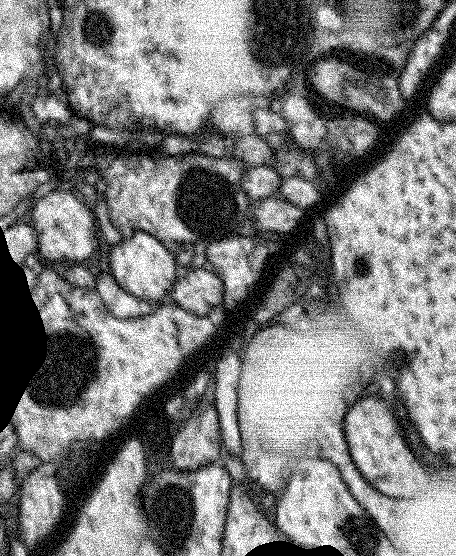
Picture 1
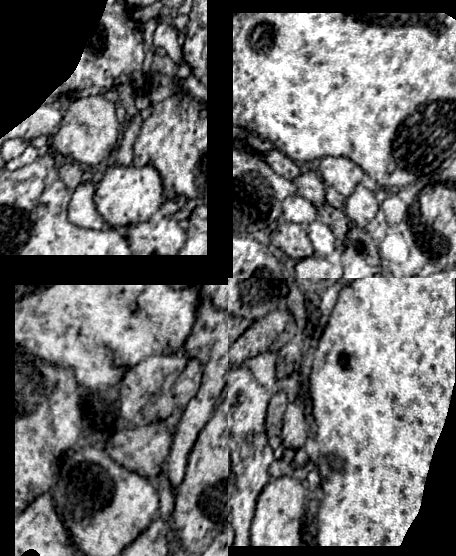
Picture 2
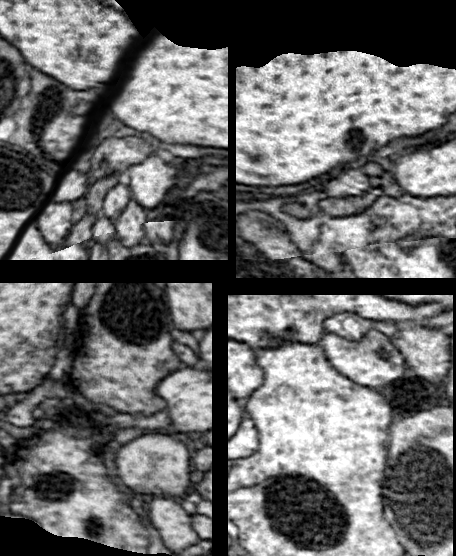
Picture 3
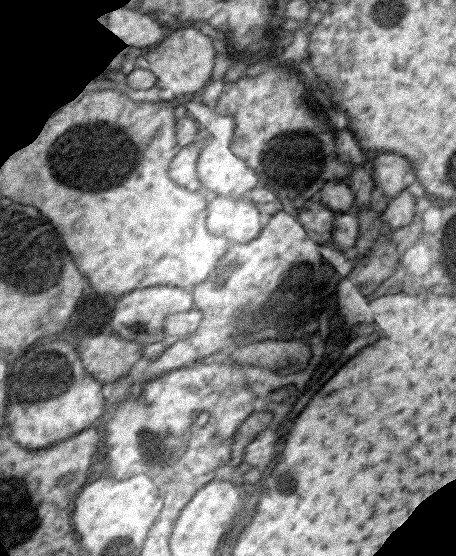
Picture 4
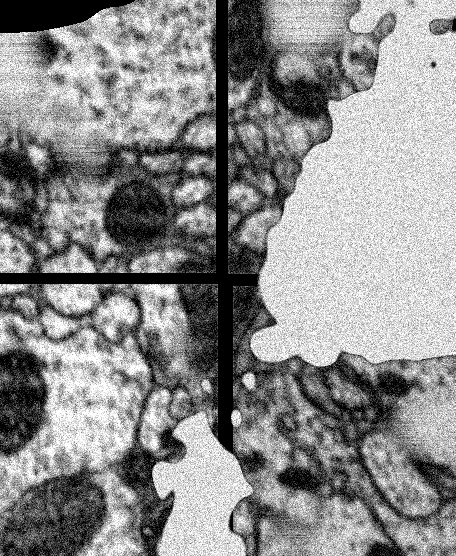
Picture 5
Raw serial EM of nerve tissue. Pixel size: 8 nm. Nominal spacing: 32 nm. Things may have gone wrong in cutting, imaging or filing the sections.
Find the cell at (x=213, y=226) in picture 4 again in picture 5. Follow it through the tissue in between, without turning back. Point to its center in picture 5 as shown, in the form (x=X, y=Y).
(x=120, y=314)

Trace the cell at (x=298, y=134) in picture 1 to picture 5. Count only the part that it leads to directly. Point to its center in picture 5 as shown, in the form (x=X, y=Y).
(x=252, y=138)

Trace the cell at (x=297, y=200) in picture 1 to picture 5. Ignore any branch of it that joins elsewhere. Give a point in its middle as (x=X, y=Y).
(x=245, y=198)

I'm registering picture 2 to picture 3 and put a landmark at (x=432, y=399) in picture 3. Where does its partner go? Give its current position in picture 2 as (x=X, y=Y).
(x=88, y=432)

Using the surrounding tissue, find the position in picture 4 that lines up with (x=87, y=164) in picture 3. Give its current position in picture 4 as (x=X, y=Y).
(x=397, y=238)

